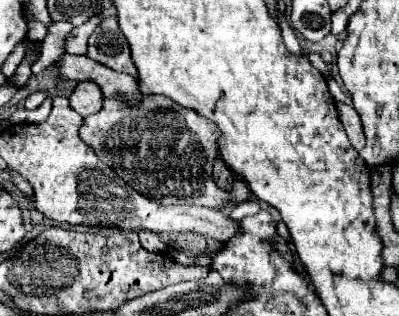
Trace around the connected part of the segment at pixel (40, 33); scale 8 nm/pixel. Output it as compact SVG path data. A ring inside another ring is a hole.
M32 20L32 22L28 22L28 26L30 26L30 38L32 40L44 40L46 38L46 34L48 34L48 28L42 24L42 22L38 22L38 20Z

